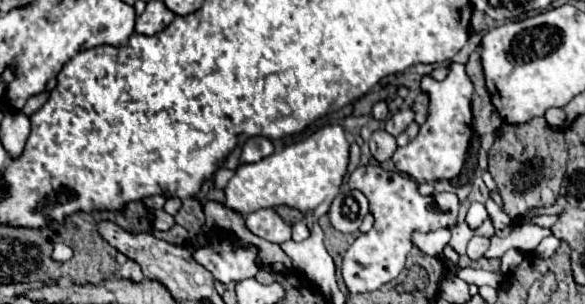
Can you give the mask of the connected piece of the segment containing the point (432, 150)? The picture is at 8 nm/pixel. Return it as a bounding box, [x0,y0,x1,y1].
[392,64,474,182]

